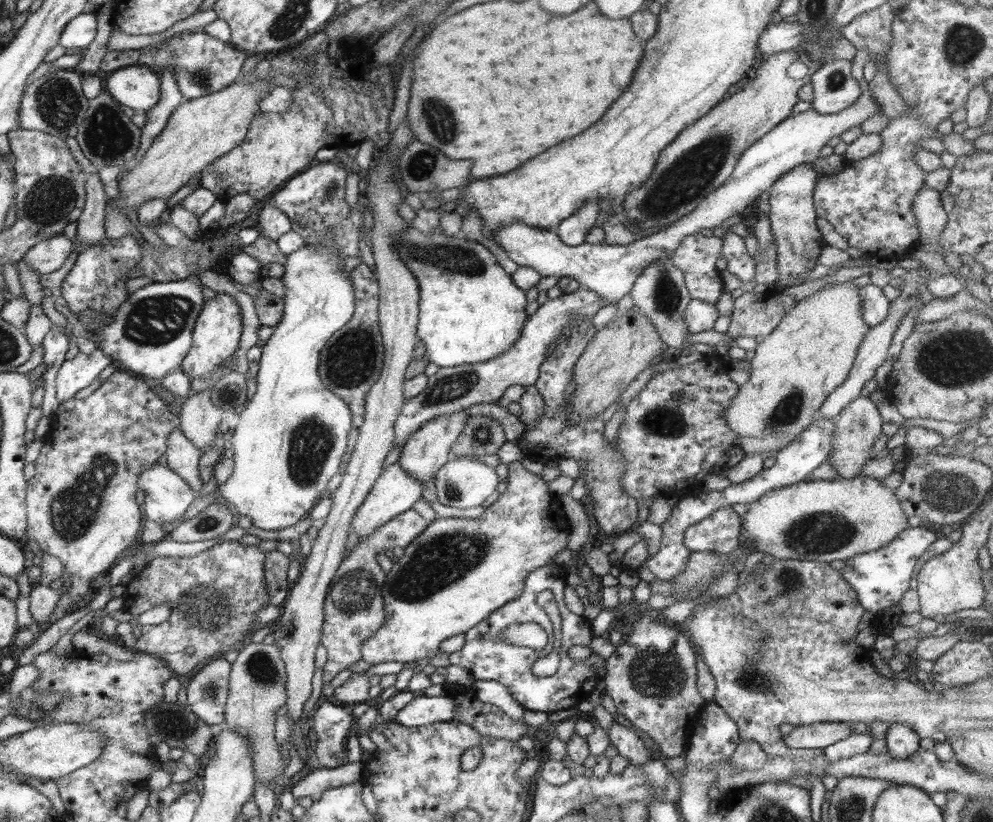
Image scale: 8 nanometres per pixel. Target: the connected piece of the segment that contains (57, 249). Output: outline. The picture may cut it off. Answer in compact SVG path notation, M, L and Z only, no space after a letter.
M64 234L56 235L35 244L22 260L26 261L31 269L41 274L50 274L64 264L64 260L70 256L70 250L72 250L72 239L66 238Z

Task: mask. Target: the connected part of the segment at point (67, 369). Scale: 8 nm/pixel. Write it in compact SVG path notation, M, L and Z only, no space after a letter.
M99 348L91 356L79 352L72 360L64 360L56 376L57 401L70 400L82 388L89 387L108 364L112 359Z

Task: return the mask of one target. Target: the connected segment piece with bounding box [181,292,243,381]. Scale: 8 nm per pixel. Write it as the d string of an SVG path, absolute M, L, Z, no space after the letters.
M216 292L216 297L206 299L205 306L202 307L201 314L198 315L196 326L193 328L193 346L185 361L181 364L181 369L193 378L207 377L215 372L215 368L220 367L230 355L236 353L242 332L242 319L238 303L229 295Z

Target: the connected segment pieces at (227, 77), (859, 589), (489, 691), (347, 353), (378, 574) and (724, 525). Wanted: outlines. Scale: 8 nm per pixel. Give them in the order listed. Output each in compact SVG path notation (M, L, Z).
M188 31L175 34L158 47L146 47L135 51L108 51L102 59L99 74L106 76L121 71L121 68L136 65L158 68L160 72L169 71L171 68L172 75L177 78L178 86L182 94L185 94L186 100L198 99L213 95L214 92L220 92L226 86L234 84L247 57L248 54L244 51L210 36L205 31Z
M924 527L906 528L898 536L892 540L890 544L879 549L874 549L873 552L860 553L858 556L850 557L849 560L844 561L845 567L840 571L842 578L854 588L860 605L866 612L874 614L874 628L881 633L877 626L882 620L883 613L887 608L898 605L902 599L902 595L910 589L910 579L916 576L917 563L920 561L922 554L928 550L928 547L938 538L936 534Z
M473 680L473 689L478 700L500 708L502 712L515 721L523 721L526 710L512 697L508 688L502 683L489 680Z
M360 263L351 271L349 279L354 289L355 311L352 318L330 337L330 340L326 342L324 349L320 352L319 375L322 384L325 384L326 388L329 388L349 406L352 426L359 427L365 419L366 393L380 376L386 349L382 344L381 328L379 327L379 284L374 271L366 263Z
M414 509L407 510L379 526L373 534L360 538L360 543L352 549L338 567L332 579L324 604L324 623L321 632L322 645L327 650L327 660L323 667L323 683L330 684L338 672L346 670L362 660L362 644L384 625L386 610L382 598L382 588L387 574L379 566L376 557L387 549L407 547L429 525Z
M723 506L712 512L704 520L698 521L684 531L684 546L686 546L688 551L694 553L712 552L714 554L728 556L728 554L736 552L736 549L740 546L741 520L742 518L731 506Z

